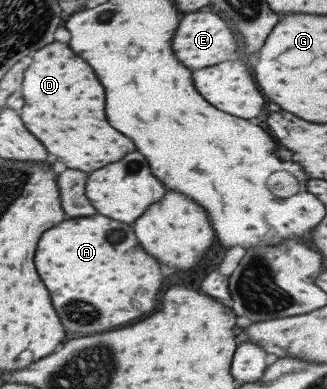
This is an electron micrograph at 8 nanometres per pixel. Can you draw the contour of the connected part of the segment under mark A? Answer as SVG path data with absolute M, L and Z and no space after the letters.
M89 216L89 218L71 218L55 224L53 228L45 230L37 242L35 250L35 270L45 284L53 308L63 324L65 332L79 332L79 334L95 334L103 330L111 330L115 326L133 322L157 306L157 296L163 284L163 276L159 270L159 264L147 256L133 232L131 226L113 222L105 216Z

